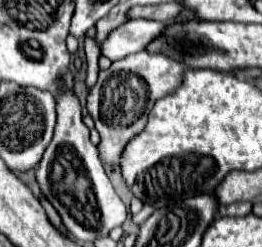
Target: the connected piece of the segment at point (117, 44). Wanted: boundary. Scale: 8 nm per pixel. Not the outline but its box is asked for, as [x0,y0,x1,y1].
[100,20,166,60]

